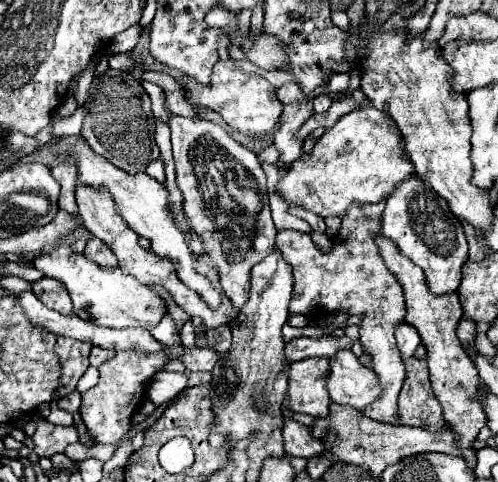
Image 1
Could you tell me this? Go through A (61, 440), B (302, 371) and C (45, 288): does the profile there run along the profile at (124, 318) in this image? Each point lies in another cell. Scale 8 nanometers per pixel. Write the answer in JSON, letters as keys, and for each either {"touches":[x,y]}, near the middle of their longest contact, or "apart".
{"A":"apart","B":"apart","C":{"touches":[64,288]}}

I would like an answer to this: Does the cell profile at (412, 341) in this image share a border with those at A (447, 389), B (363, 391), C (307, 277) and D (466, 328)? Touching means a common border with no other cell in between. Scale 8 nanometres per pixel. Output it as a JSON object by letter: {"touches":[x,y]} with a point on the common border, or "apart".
{"A":{"touches":[415,329]},"B":"apart","C":{"touches":[396,341]},"D":"apart"}

